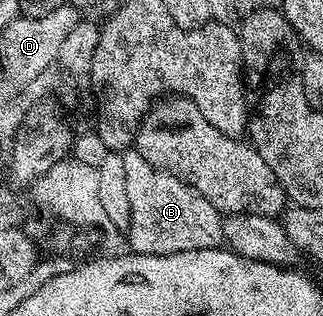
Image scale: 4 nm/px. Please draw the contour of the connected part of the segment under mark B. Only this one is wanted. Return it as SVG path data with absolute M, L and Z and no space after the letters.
M133 149L122 155L124 185L128 188L130 225L129 250L135 255L167 255L184 253L188 249L212 249L223 246L224 216L200 193L169 171L159 171L148 165Z

